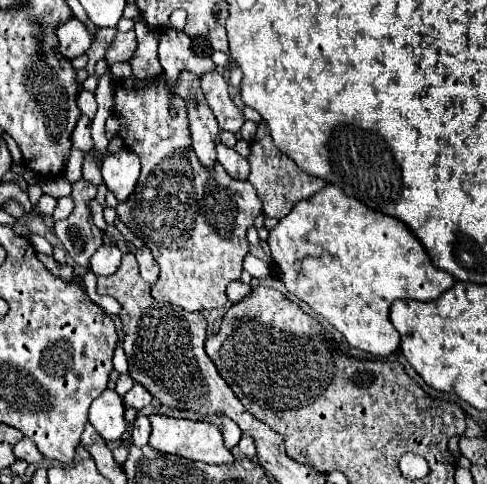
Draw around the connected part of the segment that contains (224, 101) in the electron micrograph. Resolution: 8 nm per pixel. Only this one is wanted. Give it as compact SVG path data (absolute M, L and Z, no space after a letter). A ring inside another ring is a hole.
M211 71L205 73L201 79L201 89L205 93L205 99L209 103L209 107L213 109L215 117L221 123L221 129L225 131L239 131L241 125L245 123L245 117L241 113L241 109L235 107L235 103L231 101L229 93L227 93L227 83L221 77L219 71Z

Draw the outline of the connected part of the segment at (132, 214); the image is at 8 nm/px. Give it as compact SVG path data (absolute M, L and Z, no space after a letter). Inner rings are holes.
M159 75L159 77L153 77L153 79L125 79L125 81L117 81L115 83L115 115L119 117L119 123L121 123L121 129L119 129L119 137L123 139L125 147L131 151L137 151L137 155L141 157L141 177L139 177L139 183L137 183L137 189L135 193L125 201L125 203L119 203L117 205L117 217L137 235L145 241L145 245L151 249L155 261L159 263L161 267L161 275L157 279L155 285L151 285L151 297L155 297L157 301L161 303L171 303L171 305L179 305L181 309L185 311L205 311L205 309L217 309L217 307L223 307L227 303L227 285L231 281L237 281L241 271L243 271L243 257L247 255L249 251L249 243L247 243L247 229L253 225L255 217L261 213L261 199L257 197L257 191L255 187L249 183L249 181L237 181L237 179L231 179L227 175L227 171L217 163L213 169L205 169L201 167L195 151L191 149L191 133L189 133L189 119L187 119L187 107L185 107L185 101L181 97L169 97L167 89L165 89L165 75ZM169 105L175 105L177 109L177 115L171 117L169 115Z

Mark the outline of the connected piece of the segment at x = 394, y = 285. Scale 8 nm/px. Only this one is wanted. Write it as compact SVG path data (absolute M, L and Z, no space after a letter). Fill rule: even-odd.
M327 185L311 199L299 201L293 211L279 219L277 227L269 231L267 245L271 249L277 277L283 281L287 291L305 301L313 311L341 331L351 347L369 351L373 355L389 355L399 349L401 337L389 321L389 307L393 301L403 297L431 301L449 291L455 283L447 271L431 265L423 245L401 221L377 211L369 211L361 201L347 197L335 185Z

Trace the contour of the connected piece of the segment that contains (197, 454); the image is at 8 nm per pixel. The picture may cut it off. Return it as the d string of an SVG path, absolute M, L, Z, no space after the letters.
M151 415L151 437L149 445L161 453L171 453L179 455L183 459L191 461L203 461L209 465L223 465L223 463L233 463L235 457L229 449L223 445L223 435L219 427L213 423L205 421L189 421L189 419L175 419L175 417L165 417L165 415Z

